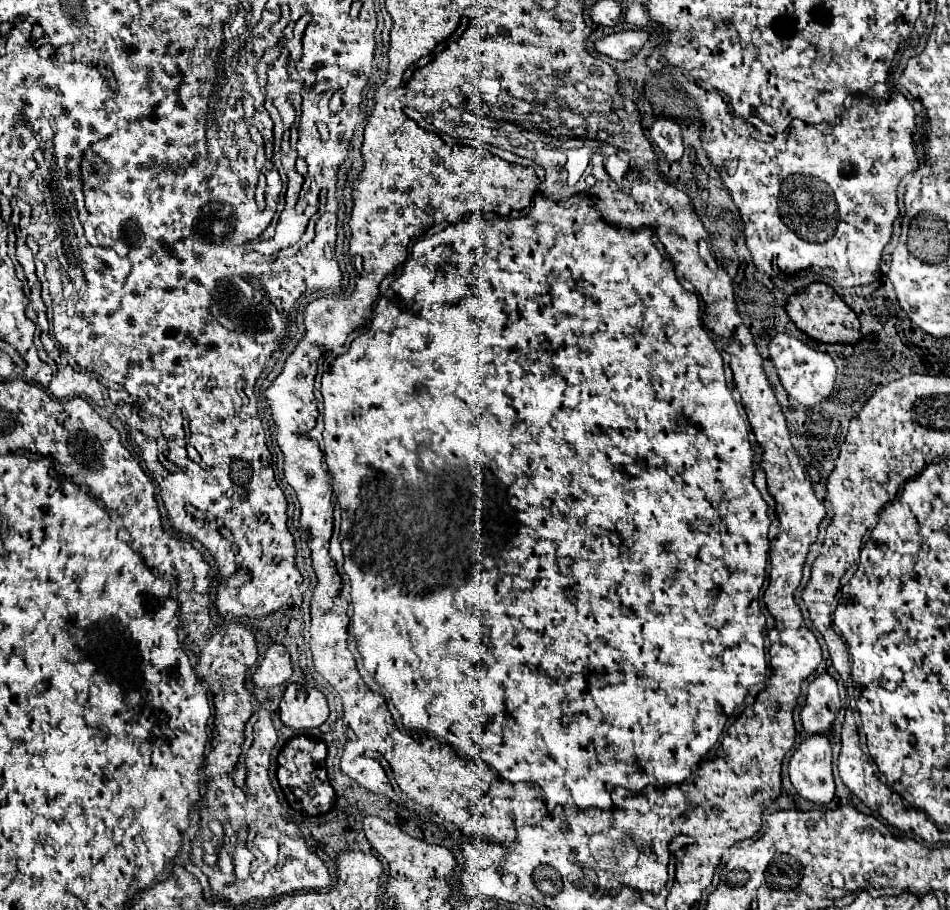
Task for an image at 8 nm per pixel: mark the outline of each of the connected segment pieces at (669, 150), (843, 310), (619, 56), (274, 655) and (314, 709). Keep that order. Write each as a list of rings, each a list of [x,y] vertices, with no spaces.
[[[660,118],[654,122],[654,126],[650,128],[650,136],[654,140],[654,144],[664,152],[668,162],[676,162],[682,158],[682,134],[676,122]]]
[[[812,282],[804,290],[788,296],[786,300],[786,314],[792,322],[814,340],[836,344],[836,342],[858,342],[860,340],[860,322],[858,316],[844,304],[844,300],[824,282]]]
[[[620,30],[614,34],[608,34],[606,38],[600,38],[594,42],[594,50],[598,54],[610,56],[612,60],[630,60],[648,40],[648,32],[644,30]]]
[[[272,644],[256,672],[252,674],[252,682],[258,688],[272,688],[284,684],[292,676],[290,668],[290,654],[282,644]]]
[[[290,684],[280,702],[280,720],[294,730],[314,728],[328,718],[326,696],[310,686]]]

